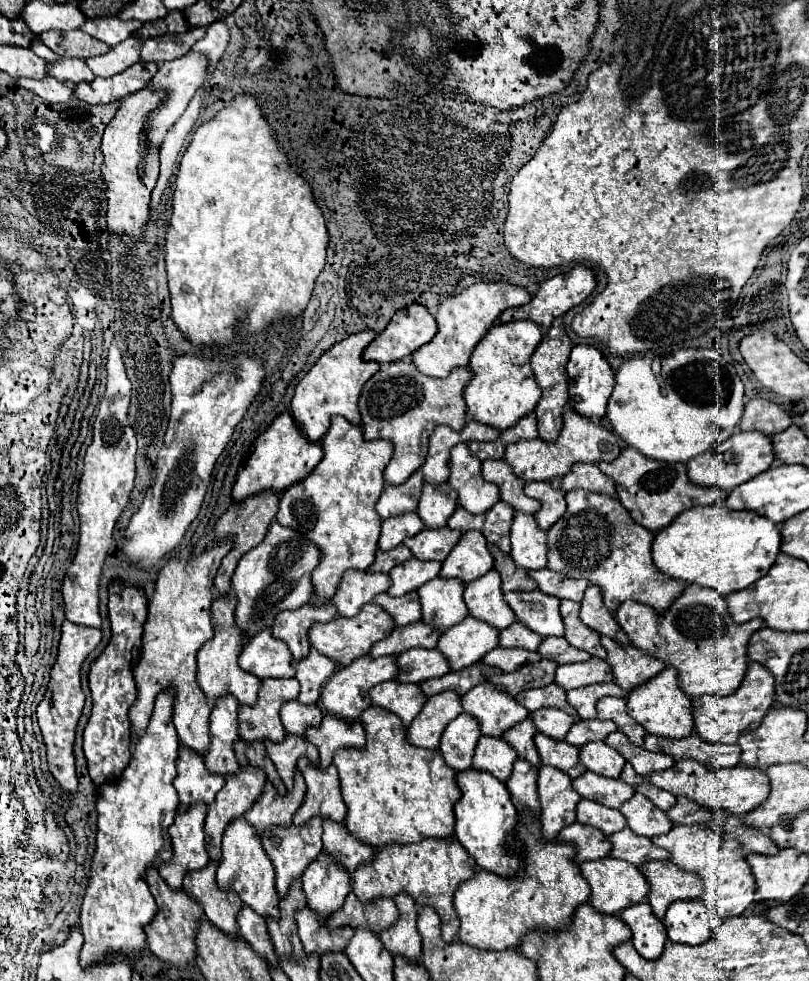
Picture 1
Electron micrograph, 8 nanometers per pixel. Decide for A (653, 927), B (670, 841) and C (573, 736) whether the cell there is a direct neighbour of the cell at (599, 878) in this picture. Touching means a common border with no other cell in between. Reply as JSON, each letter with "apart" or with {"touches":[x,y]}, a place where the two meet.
{"A":{"touches":[630,905]},"B":"apart","C":"apart"}

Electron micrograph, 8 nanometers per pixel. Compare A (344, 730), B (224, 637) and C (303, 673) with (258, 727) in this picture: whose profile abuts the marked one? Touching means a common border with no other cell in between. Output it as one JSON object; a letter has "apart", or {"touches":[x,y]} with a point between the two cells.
{"A":"apart","B":{"touches":[256,699]},"C":{"touches":[299,686]}}

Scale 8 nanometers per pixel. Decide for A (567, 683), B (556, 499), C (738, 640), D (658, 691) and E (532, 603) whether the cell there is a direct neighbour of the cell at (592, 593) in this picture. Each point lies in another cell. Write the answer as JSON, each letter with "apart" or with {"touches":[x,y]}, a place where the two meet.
{"A":"apart","B":"apart","C":{"touches":[616,621]},"D":"apart","E":"apart"}

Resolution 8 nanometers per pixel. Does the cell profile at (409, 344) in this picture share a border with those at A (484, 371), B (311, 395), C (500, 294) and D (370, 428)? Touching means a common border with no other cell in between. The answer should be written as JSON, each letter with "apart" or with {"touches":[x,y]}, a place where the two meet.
{"A":"apart","B":{"touches":[364,351]},"C":{"touches":[429,340]},"D":{"touches":[394,360]}}

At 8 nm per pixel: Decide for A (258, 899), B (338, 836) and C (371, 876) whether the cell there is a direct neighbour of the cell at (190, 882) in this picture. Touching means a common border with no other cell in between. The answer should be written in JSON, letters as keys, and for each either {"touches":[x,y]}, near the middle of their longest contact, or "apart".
{"A":{"touches":[226,890]},"B":"apart","C":"apart"}

